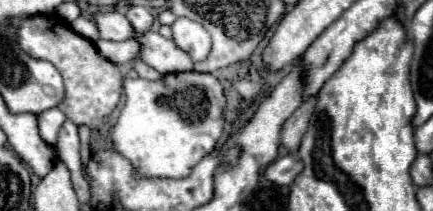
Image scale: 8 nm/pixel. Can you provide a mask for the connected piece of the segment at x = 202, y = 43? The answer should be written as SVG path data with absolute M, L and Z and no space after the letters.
M178 18L172 24L172 40L192 58L192 62L206 60L212 48L210 34L202 28L202 24L188 18Z

